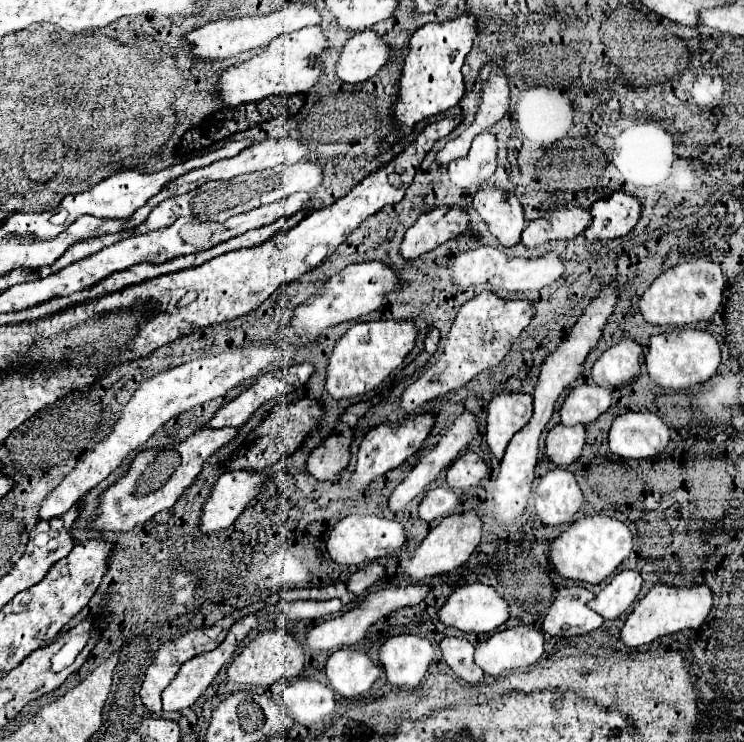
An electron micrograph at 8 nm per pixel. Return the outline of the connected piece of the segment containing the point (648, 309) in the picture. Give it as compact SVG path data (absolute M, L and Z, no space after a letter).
M688 261L664 271L640 297L640 311L652 325L690 325L710 319L720 301L724 289L724 275L718 265L710 261Z

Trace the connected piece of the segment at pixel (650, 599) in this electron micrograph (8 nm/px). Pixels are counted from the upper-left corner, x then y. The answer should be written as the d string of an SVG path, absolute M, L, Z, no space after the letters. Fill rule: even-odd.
M660 583L652 587L650 593L628 615L620 631L620 641L628 647L640 647L640 645L652 643L658 637L664 637L682 629L698 629L704 623L710 607L712 607L712 591L708 589L708 585L676 589L676 587L668 587Z

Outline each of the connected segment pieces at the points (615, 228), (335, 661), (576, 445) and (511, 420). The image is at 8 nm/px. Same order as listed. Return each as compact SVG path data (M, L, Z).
M612 193L606 199L598 199L590 207L592 223L584 231L588 241L618 239L630 233L640 217L640 203L636 197L626 193Z
M344 647L326 663L326 677L342 697L364 695L382 675L382 669L362 651Z
M556 425L548 431L546 437L546 457L556 467L568 467L574 461L578 461L582 447L586 443L584 425Z
M502 393L496 395L486 407L486 441L496 459L504 457L504 451L514 433L518 433L532 417L532 397L526 393Z

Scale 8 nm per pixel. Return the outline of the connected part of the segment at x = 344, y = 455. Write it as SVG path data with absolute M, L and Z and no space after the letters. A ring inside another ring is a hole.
M330 435L306 459L306 471L316 479L334 479L350 461L352 435Z

